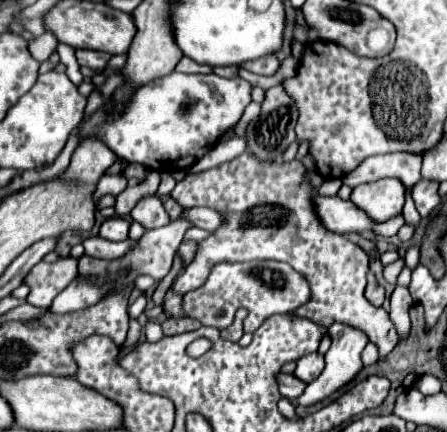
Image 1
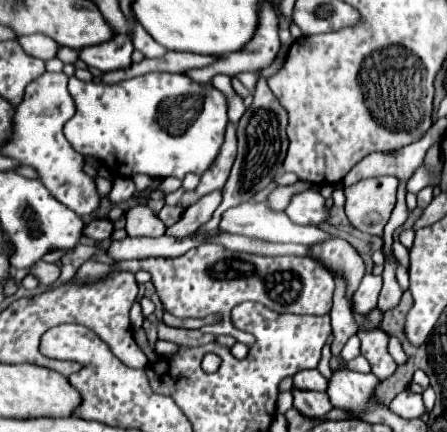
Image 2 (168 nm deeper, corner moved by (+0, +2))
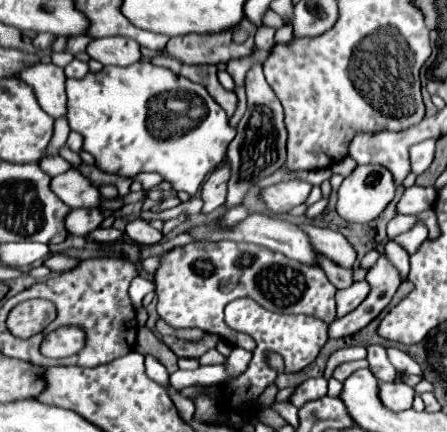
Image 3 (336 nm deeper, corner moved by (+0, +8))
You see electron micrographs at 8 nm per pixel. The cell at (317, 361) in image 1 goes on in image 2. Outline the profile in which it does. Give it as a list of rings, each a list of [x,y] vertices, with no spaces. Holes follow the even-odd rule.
[[[301,370],[297,376],[293,376],[293,388],[325,392],[327,380],[319,374],[319,370]]]

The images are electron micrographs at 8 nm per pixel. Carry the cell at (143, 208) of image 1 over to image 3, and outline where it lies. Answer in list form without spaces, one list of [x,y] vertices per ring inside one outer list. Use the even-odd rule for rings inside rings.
[[[137,218],[137,220],[131,220],[129,224],[127,224],[127,236],[133,240],[133,242],[137,242],[137,244],[157,244],[157,242],[161,242],[161,238],[163,238],[163,234],[159,232],[159,230],[155,230],[147,220],[143,220],[143,218]]]

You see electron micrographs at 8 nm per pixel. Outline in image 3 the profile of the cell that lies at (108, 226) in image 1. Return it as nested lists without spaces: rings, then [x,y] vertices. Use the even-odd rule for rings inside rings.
[[[83,208],[83,210],[71,210],[69,212],[69,220],[67,222],[67,228],[69,228],[69,234],[77,234],[77,236],[87,236],[89,232],[93,232],[95,228],[101,226],[103,222],[103,214],[101,210],[97,208]]]

